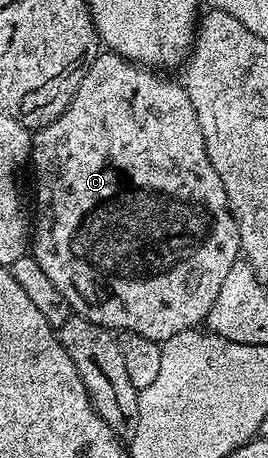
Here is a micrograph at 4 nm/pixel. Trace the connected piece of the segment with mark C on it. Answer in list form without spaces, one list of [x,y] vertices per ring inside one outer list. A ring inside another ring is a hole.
[[[105,50],[92,62],[90,69],[86,69],[86,77],[82,77],[82,85],[78,85],[78,93],[74,93],[70,105],[53,123],[39,128],[31,136],[30,156],[30,171],[32,169],[36,174],[36,209],[34,205],[30,251],[36,256],[38,265],[42,265],[46,277],[50,277],[58,293],[66,297],[69,308],[86,321],[107,327],[113,333],[133,331],[159,344],[174,337],[174,333],[199,328],[207,320],[210,305],[214,305],[222,281],[226,281],[226,273],[230,273],[230,265],[242,255],[238,225],[228,208],[226,189],[222,189],[222,181],[218,173],[214,173],[214,165],[210,165],[206,141],[202,141],[202,128],[198,125],[198,113],[194,113],[194,105],[190,105],[190,97],[183,86],[164,75],[167,74],[131,63],[113,51]]]

